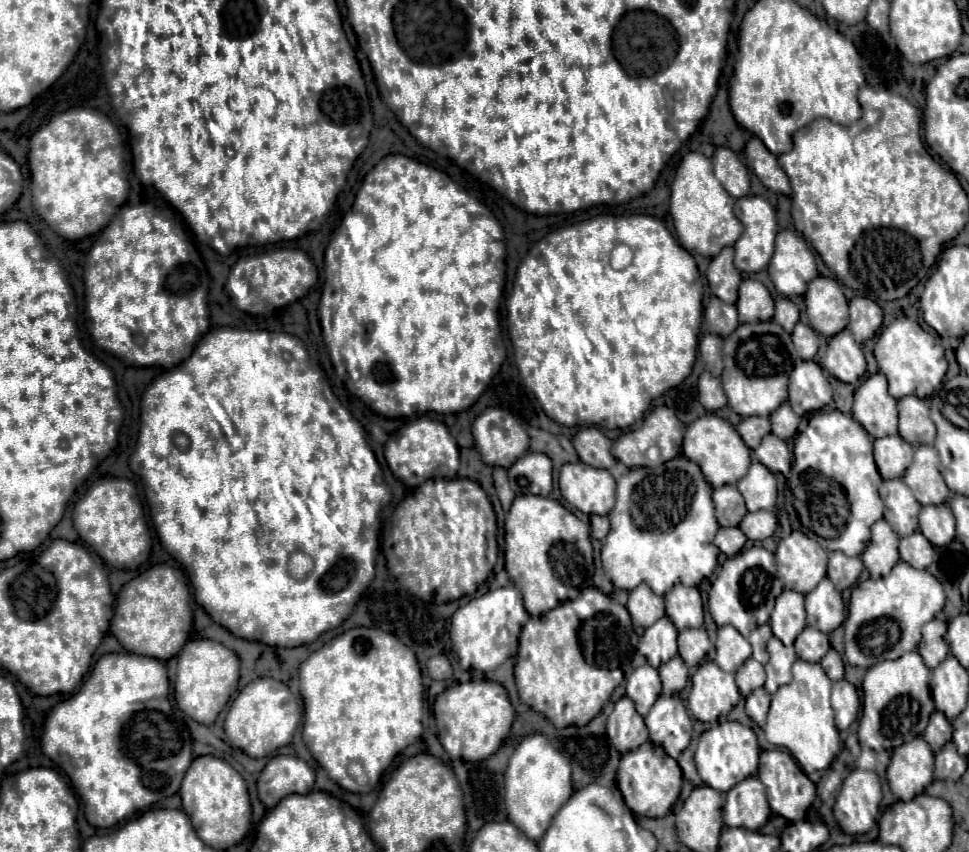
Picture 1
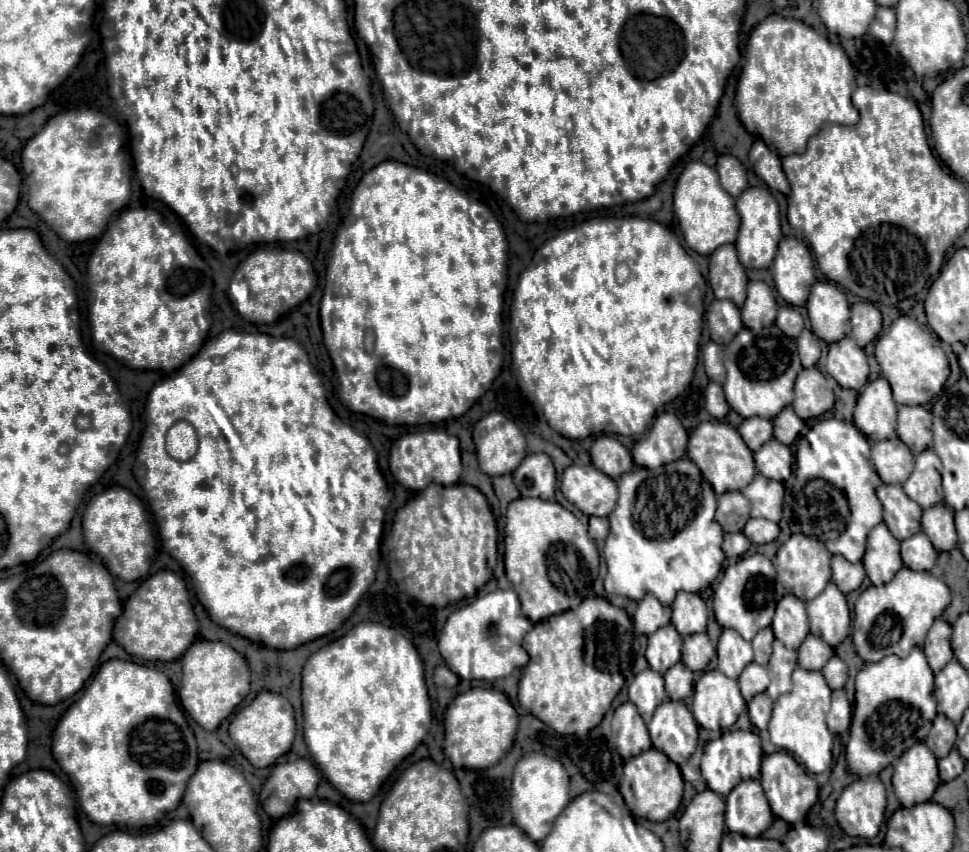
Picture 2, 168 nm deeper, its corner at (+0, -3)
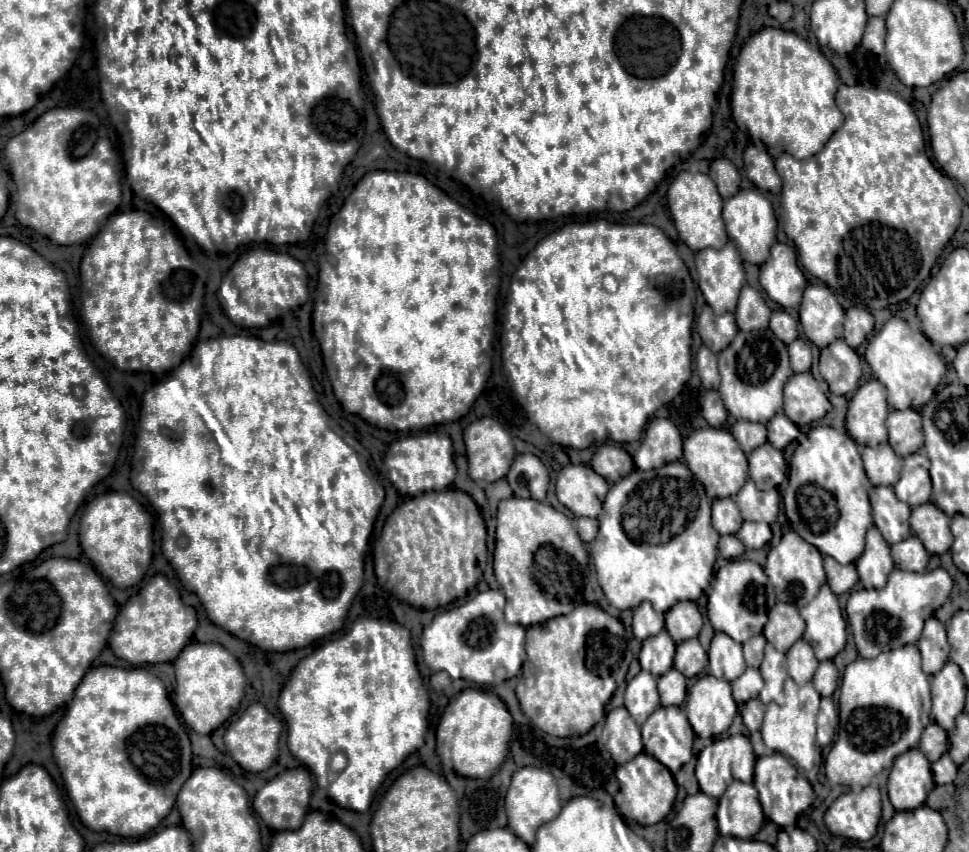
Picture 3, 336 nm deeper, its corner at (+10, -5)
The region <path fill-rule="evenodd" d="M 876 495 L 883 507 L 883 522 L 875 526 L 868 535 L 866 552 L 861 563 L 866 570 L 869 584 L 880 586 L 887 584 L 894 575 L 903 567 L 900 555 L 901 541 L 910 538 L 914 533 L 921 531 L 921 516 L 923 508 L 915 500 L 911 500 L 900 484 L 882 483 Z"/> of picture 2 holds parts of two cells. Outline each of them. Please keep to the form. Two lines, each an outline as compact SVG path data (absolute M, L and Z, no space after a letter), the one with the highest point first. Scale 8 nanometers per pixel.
M882 483L876 495L883 507L883 522L895 539L904 541L921 531L923 508L911 500L900 484Z
M886 523L875 526L868 535L866 552L861 563L866 570L869 584L887 584L903 567L900 555L901 541L891 535Z

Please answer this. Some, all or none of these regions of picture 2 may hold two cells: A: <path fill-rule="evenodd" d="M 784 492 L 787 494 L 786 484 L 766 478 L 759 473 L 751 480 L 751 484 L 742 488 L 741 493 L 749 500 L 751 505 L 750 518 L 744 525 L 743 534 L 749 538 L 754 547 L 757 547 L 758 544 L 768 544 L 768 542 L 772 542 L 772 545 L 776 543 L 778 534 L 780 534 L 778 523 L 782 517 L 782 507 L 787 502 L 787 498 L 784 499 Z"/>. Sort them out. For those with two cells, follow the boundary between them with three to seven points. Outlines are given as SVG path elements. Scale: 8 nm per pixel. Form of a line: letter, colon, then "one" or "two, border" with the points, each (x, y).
A: two, border (750, 517), (761, 517), (777, 523)

